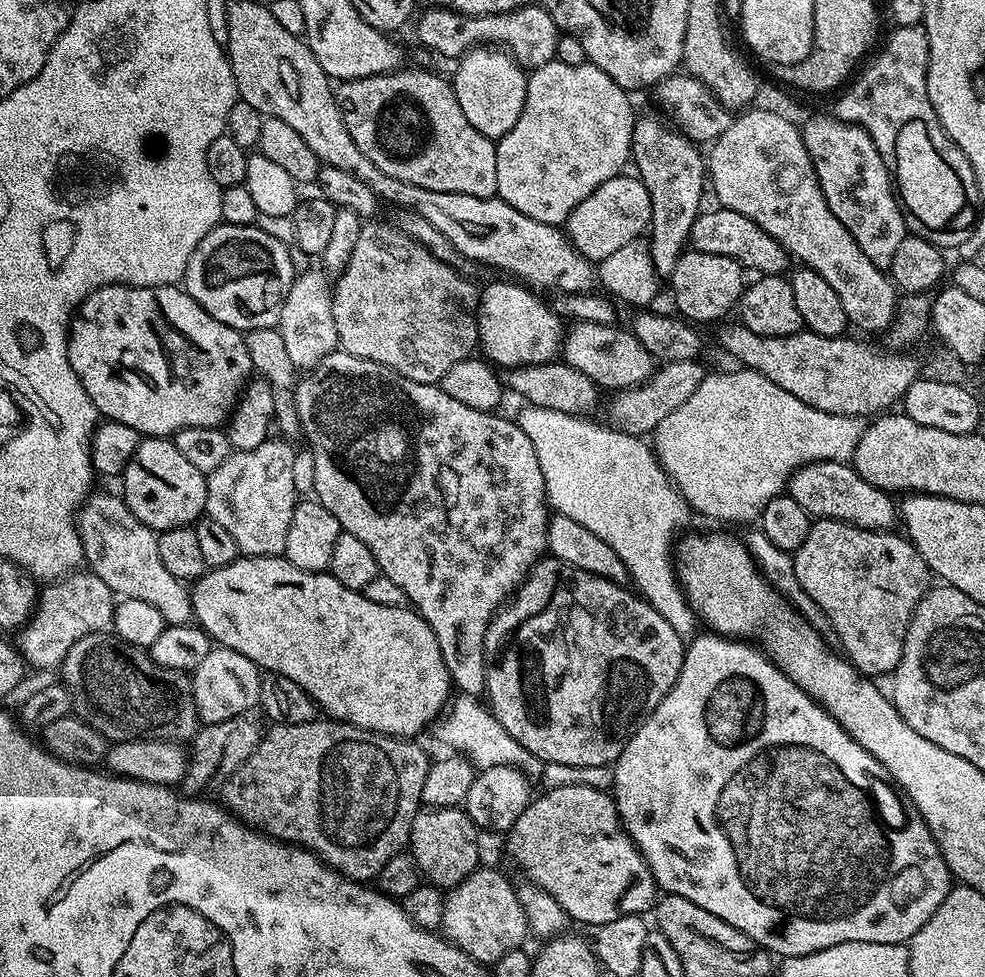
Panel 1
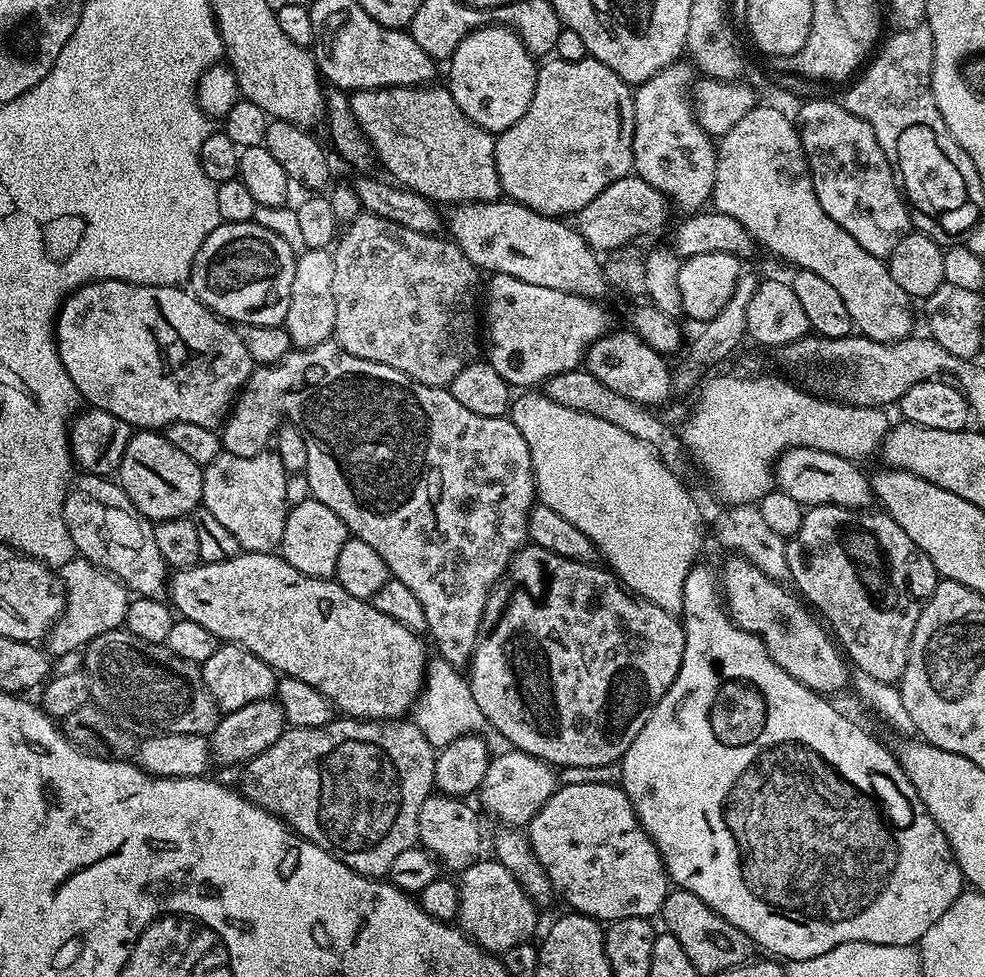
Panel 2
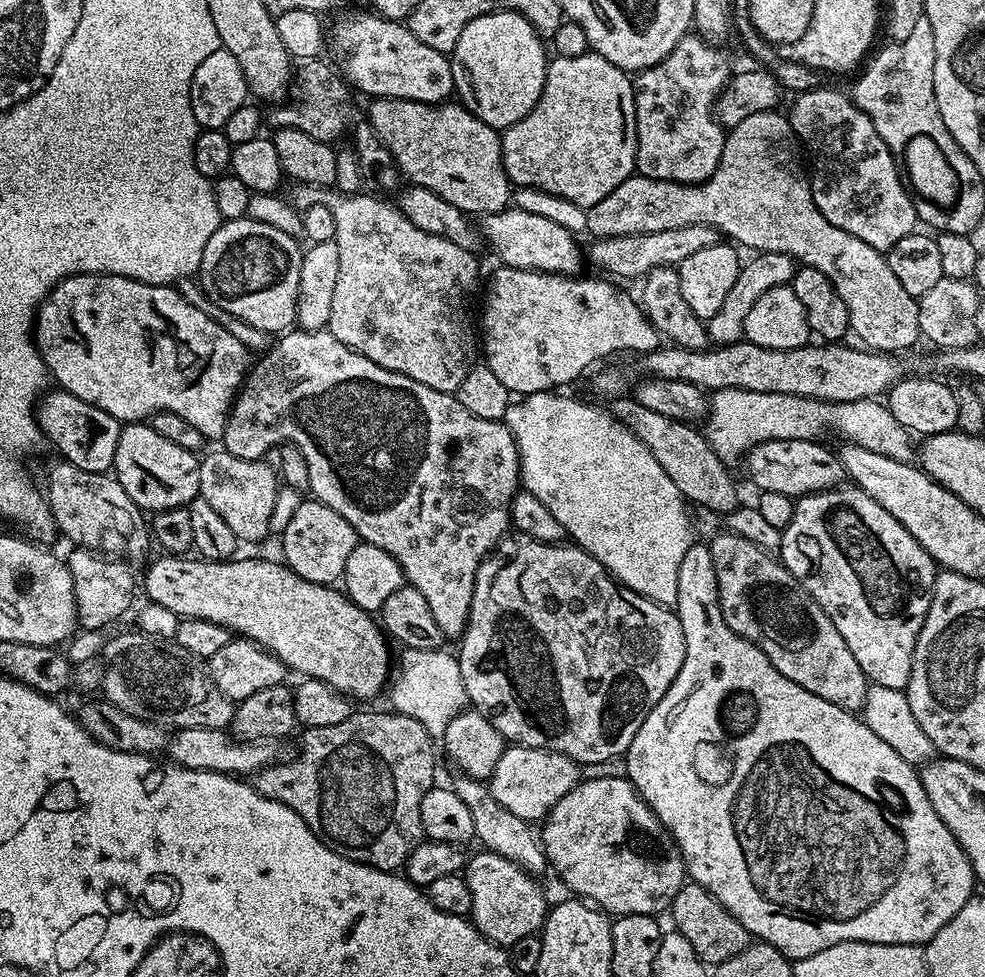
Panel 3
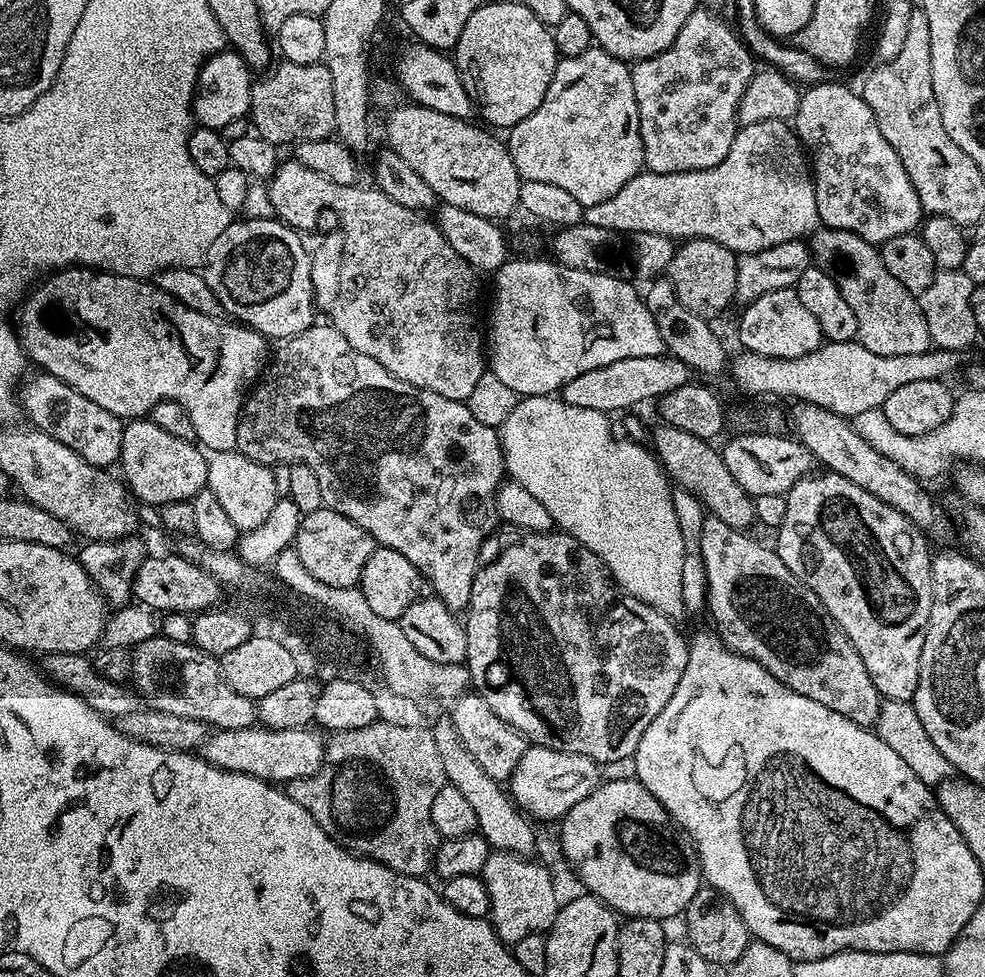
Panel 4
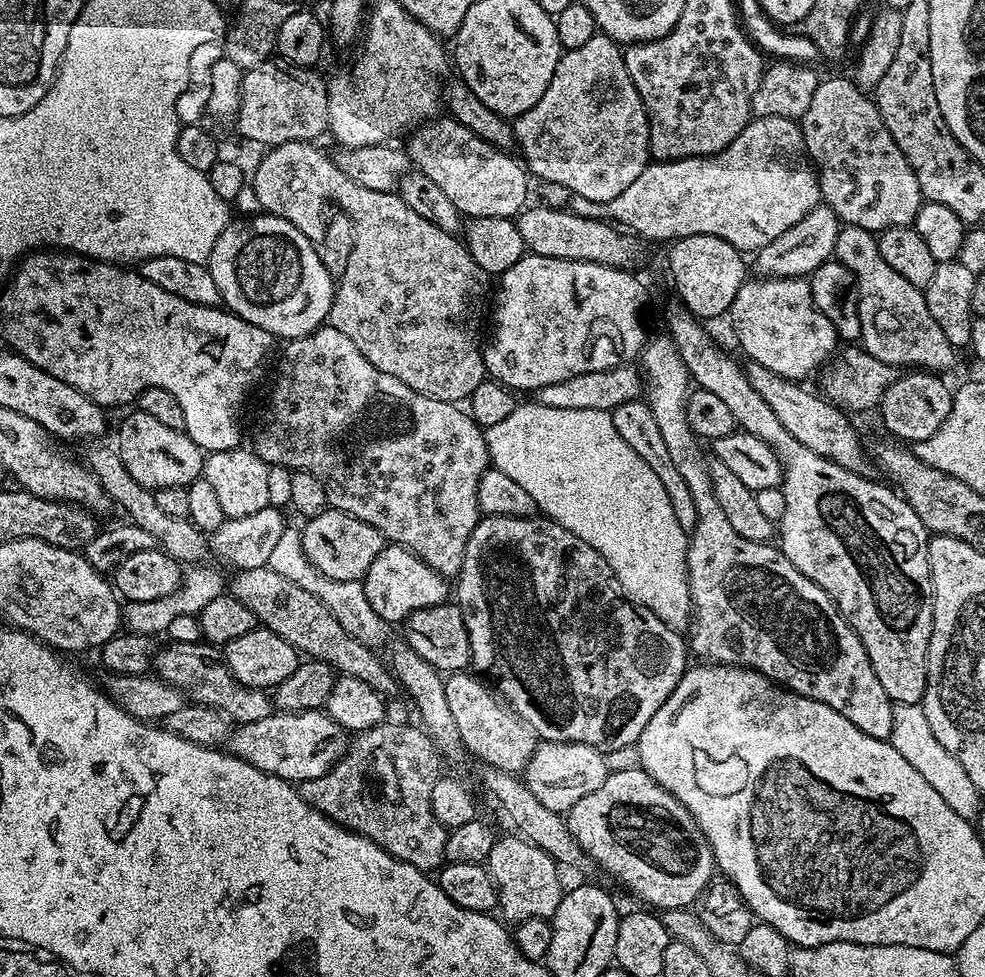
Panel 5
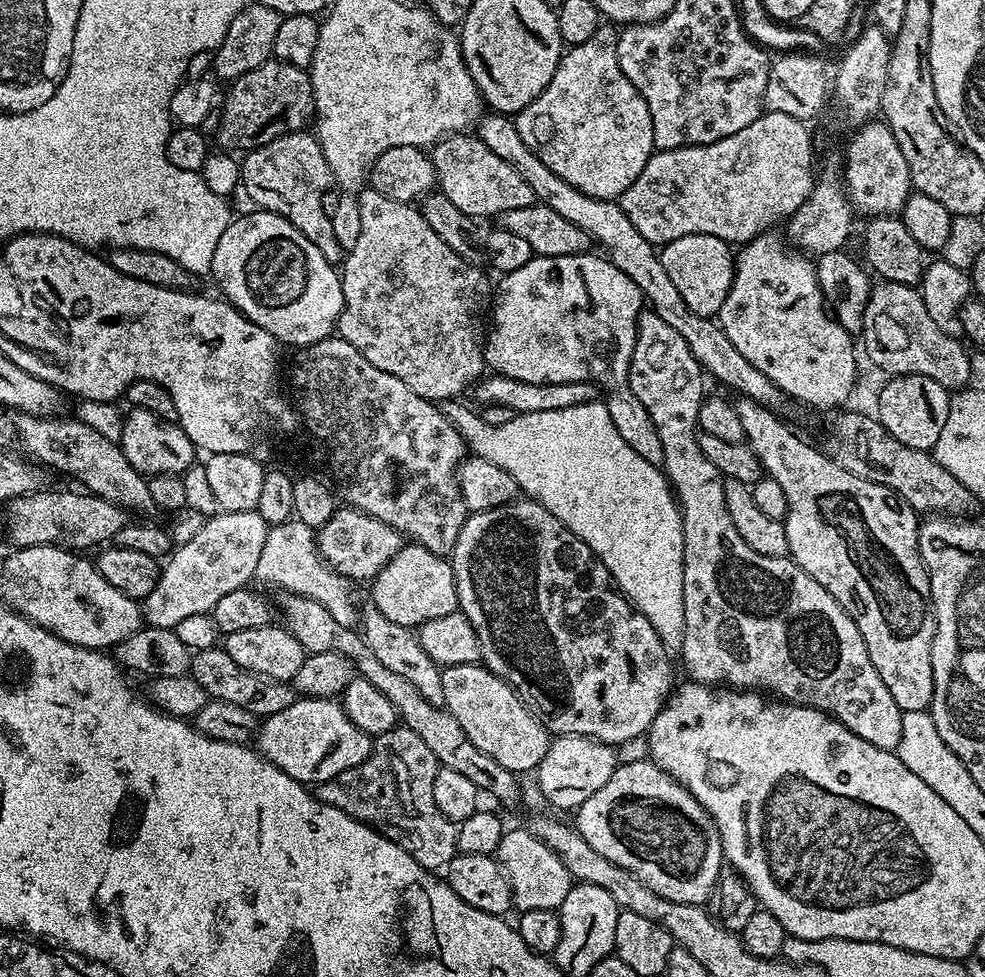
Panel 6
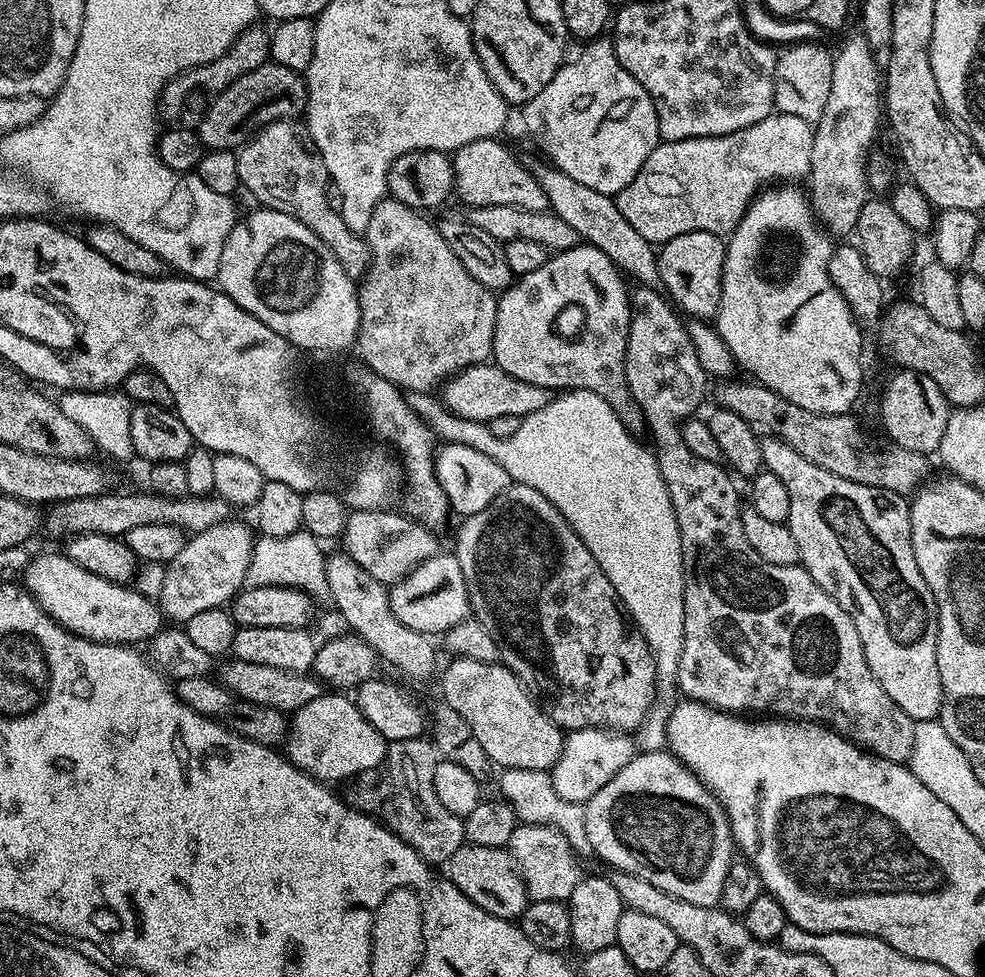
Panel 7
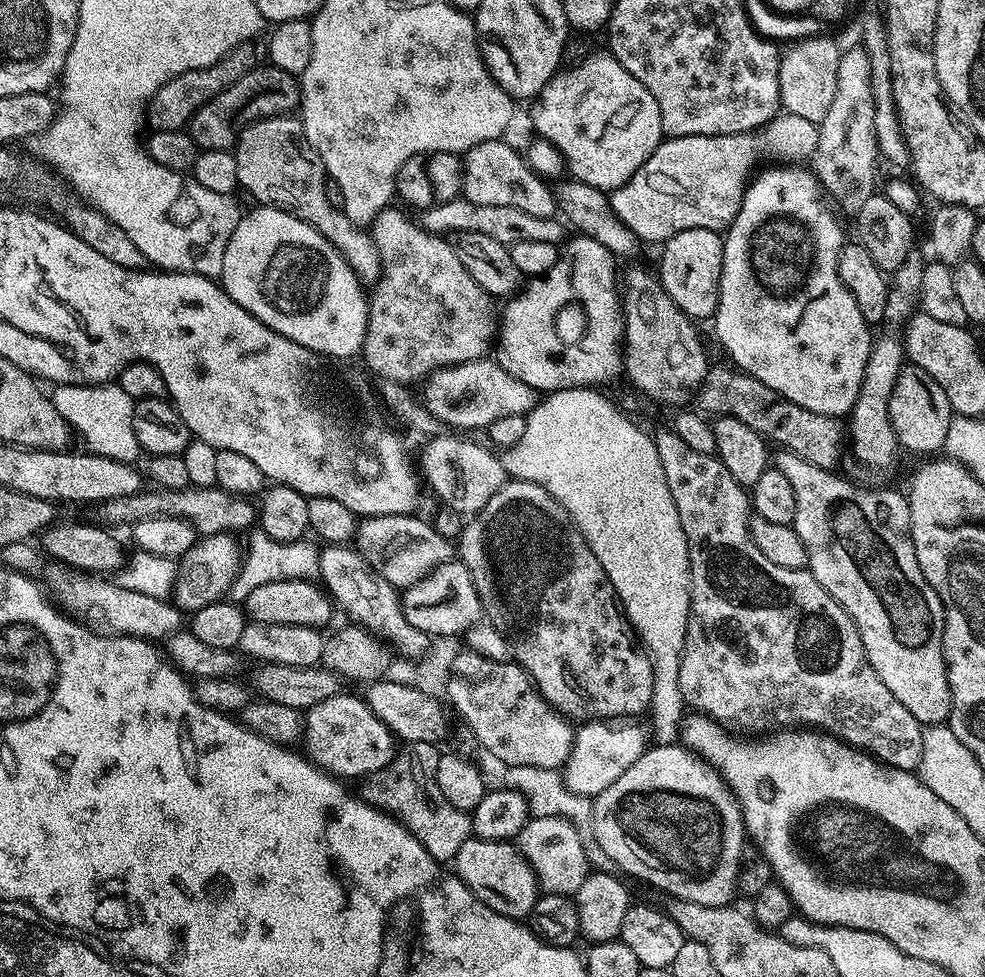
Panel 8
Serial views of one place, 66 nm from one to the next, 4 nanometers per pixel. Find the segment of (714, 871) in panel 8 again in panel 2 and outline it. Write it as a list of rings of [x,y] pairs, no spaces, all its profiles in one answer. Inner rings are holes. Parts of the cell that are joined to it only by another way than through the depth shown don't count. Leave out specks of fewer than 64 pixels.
[[[573,782],[557,787],[553,794],[526,825],[526,835],[538,862],[546,870],[555,895],[560,896],[573,912],[594,920],[611,922],[622,918],[652,918],[663,909],[670,891],[668,872],[656,844],[646,834],[623,787],[615,783],[581,784]]]

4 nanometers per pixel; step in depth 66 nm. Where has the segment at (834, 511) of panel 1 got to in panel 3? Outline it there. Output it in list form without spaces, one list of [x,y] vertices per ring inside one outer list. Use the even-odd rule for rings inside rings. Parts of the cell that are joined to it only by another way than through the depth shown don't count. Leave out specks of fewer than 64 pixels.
[[[767,440],[754,446],[746,454],[748,460],[748,476],[757,484],[760,492],[777,492],[793,498],[809,496],[812,492],[822,492],[826,488],[834,488],[845,483],[844,467],[839,455],[832,452],[824,442],[815,440]]]

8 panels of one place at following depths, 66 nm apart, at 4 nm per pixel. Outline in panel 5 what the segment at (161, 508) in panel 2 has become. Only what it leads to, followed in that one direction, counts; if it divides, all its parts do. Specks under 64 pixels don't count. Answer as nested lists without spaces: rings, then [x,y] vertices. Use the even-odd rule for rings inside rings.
[[[132,410],[121,422],[118,451],[126,470],[130,470],[134,477],[134,482],[149,490],[187,488],[189,484],[201,479],[206,455],[204,449],[188,437],[187,432],[170,430],[170,426],[157,422],[151,414],[139,410]]]

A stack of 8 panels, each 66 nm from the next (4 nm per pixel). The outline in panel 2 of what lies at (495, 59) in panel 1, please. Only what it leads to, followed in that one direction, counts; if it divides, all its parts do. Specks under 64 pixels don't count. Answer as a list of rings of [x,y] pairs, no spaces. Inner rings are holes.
[[[475,28],[470,35],[462,38],[446,67],[447,90],[454,102],[458,102],[462,114],[466,114],[466,118],[470,118],[479,128],[493,134],[514,126],[514,122],[526,114],[530,98],[534,98],[538,64],[511,28]]]

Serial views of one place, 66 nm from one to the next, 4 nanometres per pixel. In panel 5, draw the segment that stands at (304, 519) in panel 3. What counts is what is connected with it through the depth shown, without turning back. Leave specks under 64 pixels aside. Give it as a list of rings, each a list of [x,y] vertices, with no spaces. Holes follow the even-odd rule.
[[[327,507],[316,516],[307,517],[303,523],[304,528],[299,529],[299,534],[306,558],[310,558],[310,562],[322,570],[326,578],[334,578],[338,582],[363,581],[366,570],[370,570],[370,562],[378,558],[386,543],[384,535],[374,530],[374,526],[336,508]]]

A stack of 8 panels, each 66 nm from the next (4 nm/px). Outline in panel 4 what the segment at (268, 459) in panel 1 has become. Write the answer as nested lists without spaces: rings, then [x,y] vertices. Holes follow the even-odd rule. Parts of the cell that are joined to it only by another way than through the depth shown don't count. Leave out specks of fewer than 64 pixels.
[[[213,452],[208,456],[207,488],[226,510],[230,522],[234,522],[237,533],[243,534],[257,528],[266,520],[266,514],[274,510],[278,495],[275,490],[273,469],[246,458],[241,452]]]

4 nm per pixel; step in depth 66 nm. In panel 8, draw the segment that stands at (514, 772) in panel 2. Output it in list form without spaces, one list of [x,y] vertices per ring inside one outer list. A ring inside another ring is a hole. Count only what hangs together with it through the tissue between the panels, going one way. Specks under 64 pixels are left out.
[[[590,720],[575,729],[572,749],[562,769],[570,791],[595,798],[602,794],[602,790],[606,790],[606,786],[618,782],[618,778],[622,778],[622,774],[626,774],[626,770],[630,770],[638,758],[642,758],[642,754],[650,747],[650,732],[645,725],[643,728],[640,724],[632,723],[636,722]]]

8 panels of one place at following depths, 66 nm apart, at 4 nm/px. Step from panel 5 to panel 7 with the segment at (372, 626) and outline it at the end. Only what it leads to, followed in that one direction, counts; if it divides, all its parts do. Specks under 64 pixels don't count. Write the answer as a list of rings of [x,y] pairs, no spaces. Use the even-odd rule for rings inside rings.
[[[303,530],[286,537],[261,535],[252,545],[252,557],[244,583],[249,588],[258,586],[302,588],[313,598],[327,597],[329,593],[326,582],[326,552],[320,548],[323,548],[321,541]]]

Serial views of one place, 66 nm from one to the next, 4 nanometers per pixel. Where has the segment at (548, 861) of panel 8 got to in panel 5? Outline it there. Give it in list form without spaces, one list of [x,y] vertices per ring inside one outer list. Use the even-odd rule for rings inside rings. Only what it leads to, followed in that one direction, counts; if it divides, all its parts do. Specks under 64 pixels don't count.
[[[519,834],[511,835],[501,835],[497,838],[494,850],[490,850],[486,861],[488,872],[496,884],[499,915],[512,926],[521,924],[526,918],[551,920],[558,910],[558,902],[562,895],[561,869],[552,856],[546,854],[546,850],[534,846]]]

